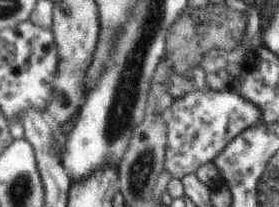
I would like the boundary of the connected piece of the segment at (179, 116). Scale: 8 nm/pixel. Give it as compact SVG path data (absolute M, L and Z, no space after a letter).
M208 88L207 91L191 91L181 99L174 99L167 115L167 149L165 150L164 169L177 179L185 175L195 174L197 169L205 163L211 163L221 151L228 147L228 143L240 135L248 127L261 123L261 109L253 105L234 92L216 91Z

